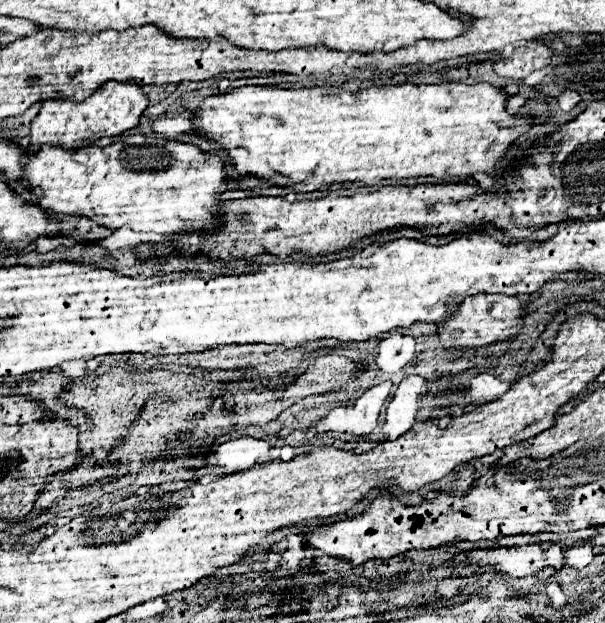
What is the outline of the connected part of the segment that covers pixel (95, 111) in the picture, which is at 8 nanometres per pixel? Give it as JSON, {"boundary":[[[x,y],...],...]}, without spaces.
{"boundary":[[[115,82],[109,86],[111,86],[109,90],[97,90],[83,102],[45,100],[39,114],[31,122],[27,152],[35,154],[35,152],[39,152],[39,148],[43,144],[59,146],[59,148],[67,148],[67,150],[79,150],[103,136],[119,136],[119,134],[131,130],[133,126],[137,126],[143,110],[149,104],[143,90],[133,82],[127,82],[127,84]]]}

